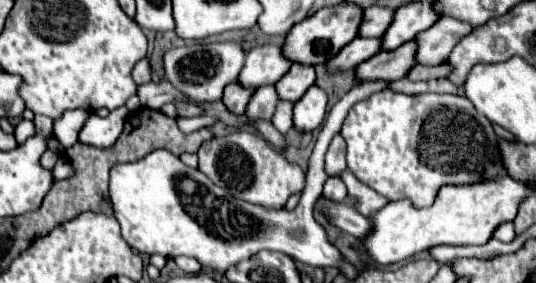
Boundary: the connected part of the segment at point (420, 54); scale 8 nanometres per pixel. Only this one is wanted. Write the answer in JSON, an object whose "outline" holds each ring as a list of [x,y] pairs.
{"outline":[[[440,17],[430,29],[426,29],[424,33],[418,33],[414,37],[416,63],[440,65],[448,57],[448,53],[456,45],[456,41],[460,41],[460,37],[468,35],[470,31],[472,31],[472,27],[468,23],[460,23],[452,17]]]}

